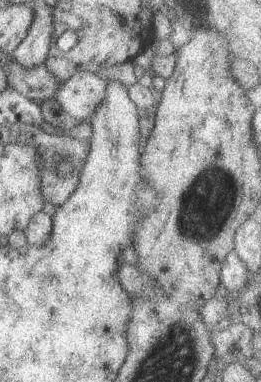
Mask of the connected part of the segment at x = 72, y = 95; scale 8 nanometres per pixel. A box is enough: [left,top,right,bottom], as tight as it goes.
[55,72,107,121]

